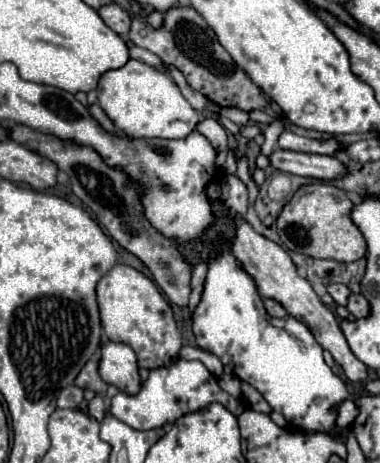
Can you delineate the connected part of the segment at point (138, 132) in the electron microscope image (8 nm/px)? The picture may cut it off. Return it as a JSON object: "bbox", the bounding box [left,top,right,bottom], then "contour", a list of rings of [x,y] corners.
{"bbox":[96,59,202,139],"contour":[[[130,59],[120,69],[104,73],[96,91],[98,105],[112,119],[116,129],[130,139],[184,139],[202,121],[200,113],[190,107],[190,103],[182,97],[176,83],[166,73],[148,67],[146,63],[136,59]]]}

